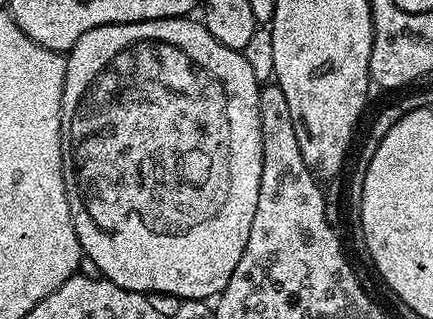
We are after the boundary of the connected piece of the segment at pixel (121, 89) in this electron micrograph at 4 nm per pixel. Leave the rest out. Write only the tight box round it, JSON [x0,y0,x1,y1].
[60,17,264,301]

